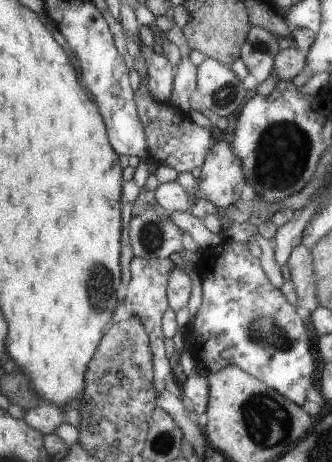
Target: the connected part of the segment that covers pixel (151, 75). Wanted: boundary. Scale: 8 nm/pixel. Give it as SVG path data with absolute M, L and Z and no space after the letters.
M145 45L140 56L144 57L148 66L148 88L150 92L154 92L152 96L160 102L168 102L170 96L173 95L172 80L177 68L171 66L165 56L156 54L153 48Z

